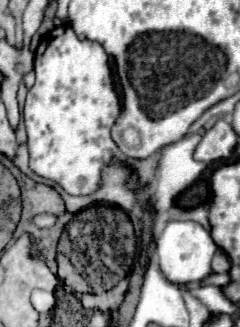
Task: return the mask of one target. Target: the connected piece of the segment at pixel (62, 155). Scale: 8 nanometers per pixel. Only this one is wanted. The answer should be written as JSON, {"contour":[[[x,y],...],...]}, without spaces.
{"contour":[[[62,24],[40,40],[34,58],[34,72],[36,82],[28,90],[24,104],[24,126],[28,132],[30,168],[38,176],[60,184],[68,194],[92,194],[102,184],[104,166],[108,166],[114,154],[118,152],[118,146],[110,138],[110,128],[120,116],[122,104],[114,88],[108,54],[98,42],[80,40],[70,26]]]}

